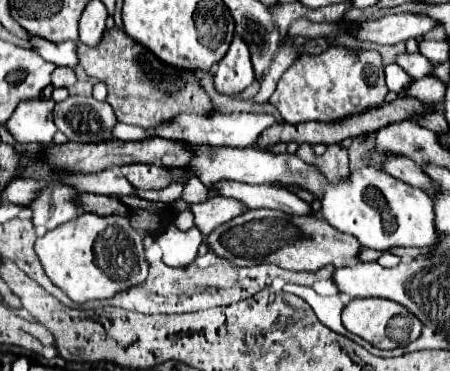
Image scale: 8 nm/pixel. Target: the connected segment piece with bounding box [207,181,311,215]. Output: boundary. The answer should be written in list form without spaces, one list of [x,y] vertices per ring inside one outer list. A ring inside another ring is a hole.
[[[217,181],[209,185],[207,189],[213,191],[217,197],[237,199],[247,209],[267,207],[267,209],[279,209],[287,215],[309,215],[311,213],[311,205],[287,189],[275,189],[269,185],[247,185],[239,181]]]

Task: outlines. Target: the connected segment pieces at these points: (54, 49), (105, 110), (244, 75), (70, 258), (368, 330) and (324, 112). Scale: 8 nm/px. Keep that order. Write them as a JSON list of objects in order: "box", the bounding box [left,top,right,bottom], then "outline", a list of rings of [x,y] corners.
[{"box":[27,33,77,67],"outline":[[[27,33],[27,43],[45,59],[51,61],[55,65],[67,65],[67,67],[75,67],[77,65],[77,57],[75,57],[75,43],[73,41],[63,41],[63,43],[53,43],[47,41],[39,35]]]},{"box":[53,97,117,143],"outline":[[[67,97],[67,101],[55,105],[53,119],[69,141],[81,143],[113,139],[111,129],[117,123],[111,105],[93,97]]]},{"box":[215,37,255,95],"outline":[[[235,37],[227,55],[215,69],[215,87],[221,93],[237,95],[255,81],[255,71],[247,45]]]},{"box":[35,213,147,303],"outline":[[[83,213],[83,217],[77,217],[73,221],[67,221],[59,225],[55,231],[47,231],[43,237],[37,239],[35,251],[45,267],[47,277],[61,287],[75,303],[85,303],[93,299],[109,299],[117,291],[129,289],[133,285],[139,285],[147,277],[147,261],[141,245],[141,235],[129,227],[127,217],[119,215],[95,215],[95,213]]]},{"box":[343,299,413,349],"outline":[[[351,299],[343,307],[343,325],[347,331],[363,337],[379,349],[395,349],[411,341],[413,313],[389,299]]]},{"box":[271,47,389,121],"outline":[[[329,47],[319,55],[303,53],[281,75],[271,103],[279,109],[283,121],[339,121],[363,109],[383,105],[389,93],[385,85],[385,65],[377,51]]]}]

